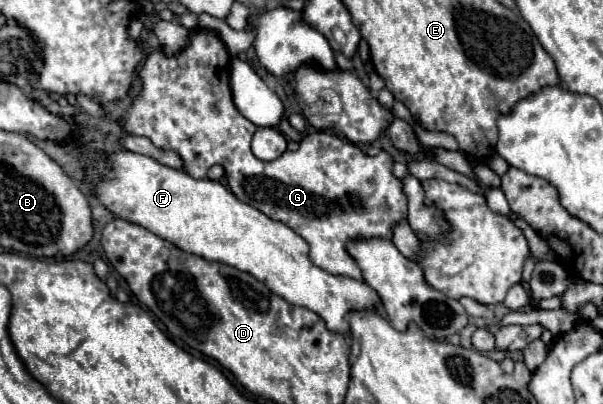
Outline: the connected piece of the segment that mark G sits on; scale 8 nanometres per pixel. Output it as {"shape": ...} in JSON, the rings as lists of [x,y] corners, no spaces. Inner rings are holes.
{"shape":[[[195,27],[191,31],[191,43],[177,55],[169,57],[161,49],[151,49],[139,71],[143,91],[129,107],[127,119],[121,127],[131,135],[149,137],[161,149],[175,149],[183,157],[185,171],[197,179],[205,179],[211,165],[223,165],[233,195],[301,235],[309,243],[309,257],[317,267],[331,275],[361,281],[363,273],[359,271],[355,259],[351,259],[347,245],[377,237],[391,241],[395,227],[407,219],[407,195],[403,191],[403,183],[393,175],[393,157],[387,151],[381,151],[377,157],[369,157],[347,139],[325,131],[313,131],[301,139],[297,151],[285,151],[275,161],[259,161],[251,153],[251,137],[257,127],[233,105],[229,73],[231,57],[225,43],[215,31],[207,31],[203,27]]]}

